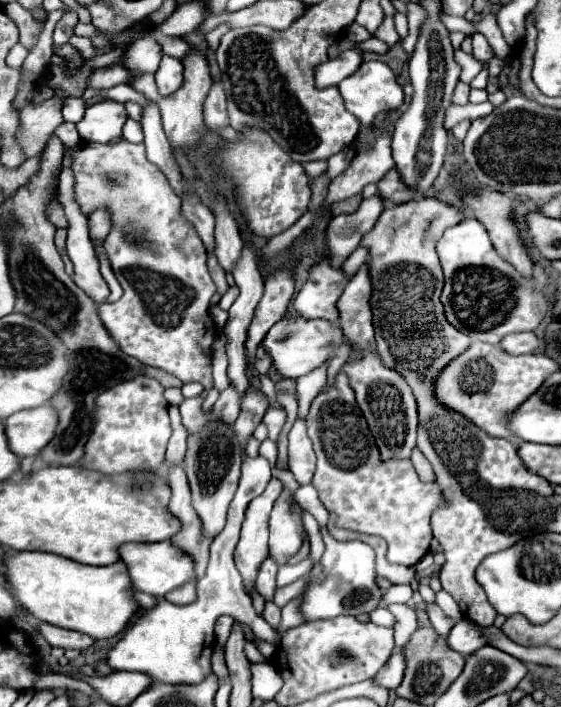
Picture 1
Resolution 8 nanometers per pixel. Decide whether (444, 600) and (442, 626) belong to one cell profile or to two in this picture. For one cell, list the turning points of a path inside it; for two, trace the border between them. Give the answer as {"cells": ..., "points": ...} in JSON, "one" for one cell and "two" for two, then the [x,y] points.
{"cells":"two","points":[[435,603],[442,609],[443,613],[446,613],[451,619],[454,619],[456,622]]}

